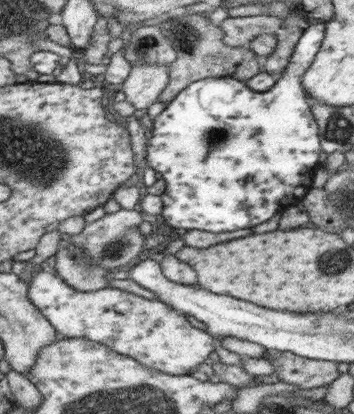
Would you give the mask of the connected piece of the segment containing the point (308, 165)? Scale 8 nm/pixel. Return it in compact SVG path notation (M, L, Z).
M317 22L305 29L293 49L291 61L269 91L253 91L246 82L232 77L200 79L179 92L150 122L152 137L148 140L146 160L148 167L159 171L166 183L166 189L160 196L163 203L161 214L167 224L188 231L235 231L265 223L283 207L305 197L319 167L322 147L302 77L321 48L325 29L326 22Z

